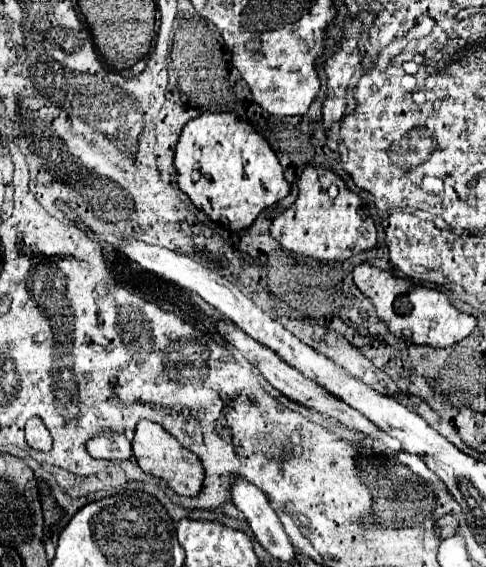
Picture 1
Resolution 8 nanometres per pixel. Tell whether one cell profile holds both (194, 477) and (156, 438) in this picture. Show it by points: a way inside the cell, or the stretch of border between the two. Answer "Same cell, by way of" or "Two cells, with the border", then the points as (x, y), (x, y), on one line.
Same cell, by way of (162, 463)

